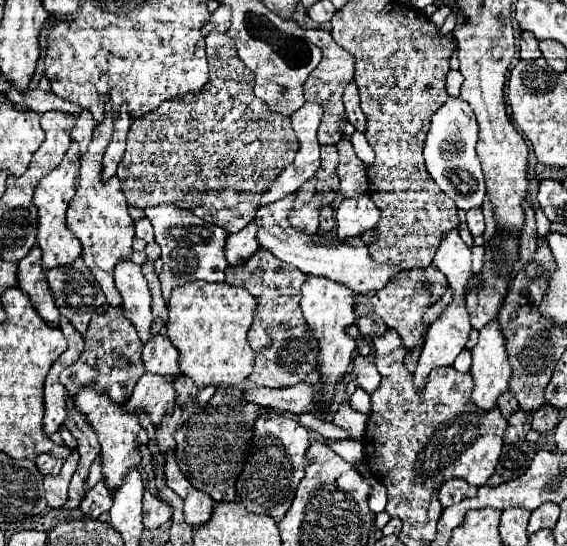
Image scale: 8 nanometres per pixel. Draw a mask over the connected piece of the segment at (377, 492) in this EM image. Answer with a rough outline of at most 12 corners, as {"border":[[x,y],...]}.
{"border":[[367,478],[371,486],[369,510],[385,510],[385,486],[377,478]]}

